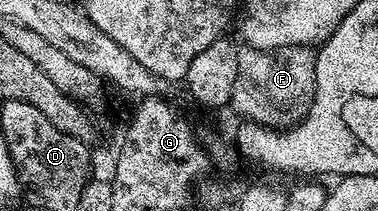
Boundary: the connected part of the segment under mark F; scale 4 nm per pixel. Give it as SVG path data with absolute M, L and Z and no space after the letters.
M243 47L238 53L236 86L232 86L229 107L246 122L261 124L267 130L285 130L301 124L314 101L316 90L316 55L313 47L291 48Z

